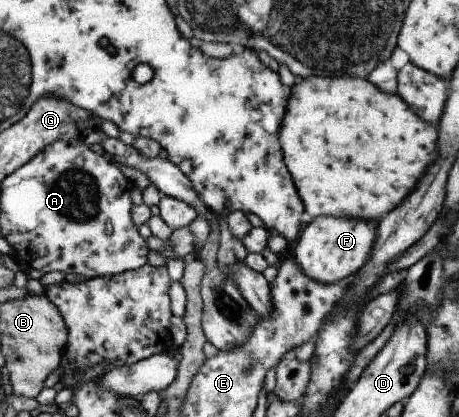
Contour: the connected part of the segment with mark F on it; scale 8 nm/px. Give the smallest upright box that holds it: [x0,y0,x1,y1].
[294,216,376,284]

